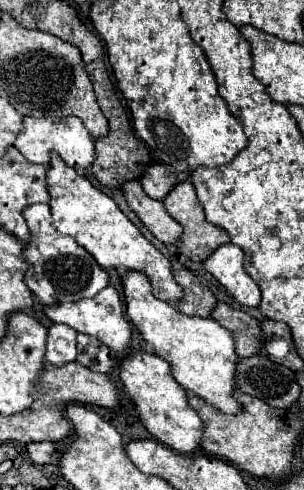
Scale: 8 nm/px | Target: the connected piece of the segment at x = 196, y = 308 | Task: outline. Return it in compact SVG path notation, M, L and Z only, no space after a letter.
M187 268L173 270L173 276L175 276L175 282L183 288L183 298L175 302L175 308L187 316L207 318L213 310L213 304L217 302L217 298L211 294L211 290L207 286L203 286L199 282L199 278Z

